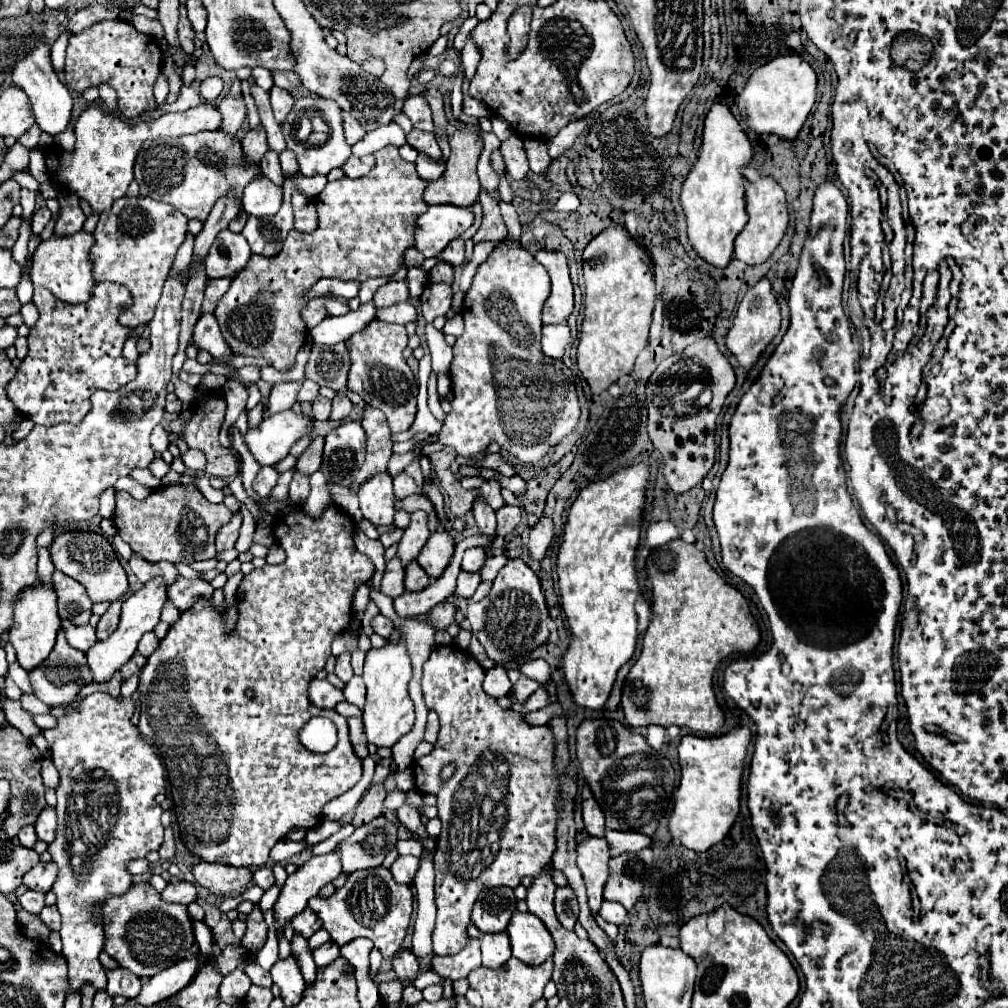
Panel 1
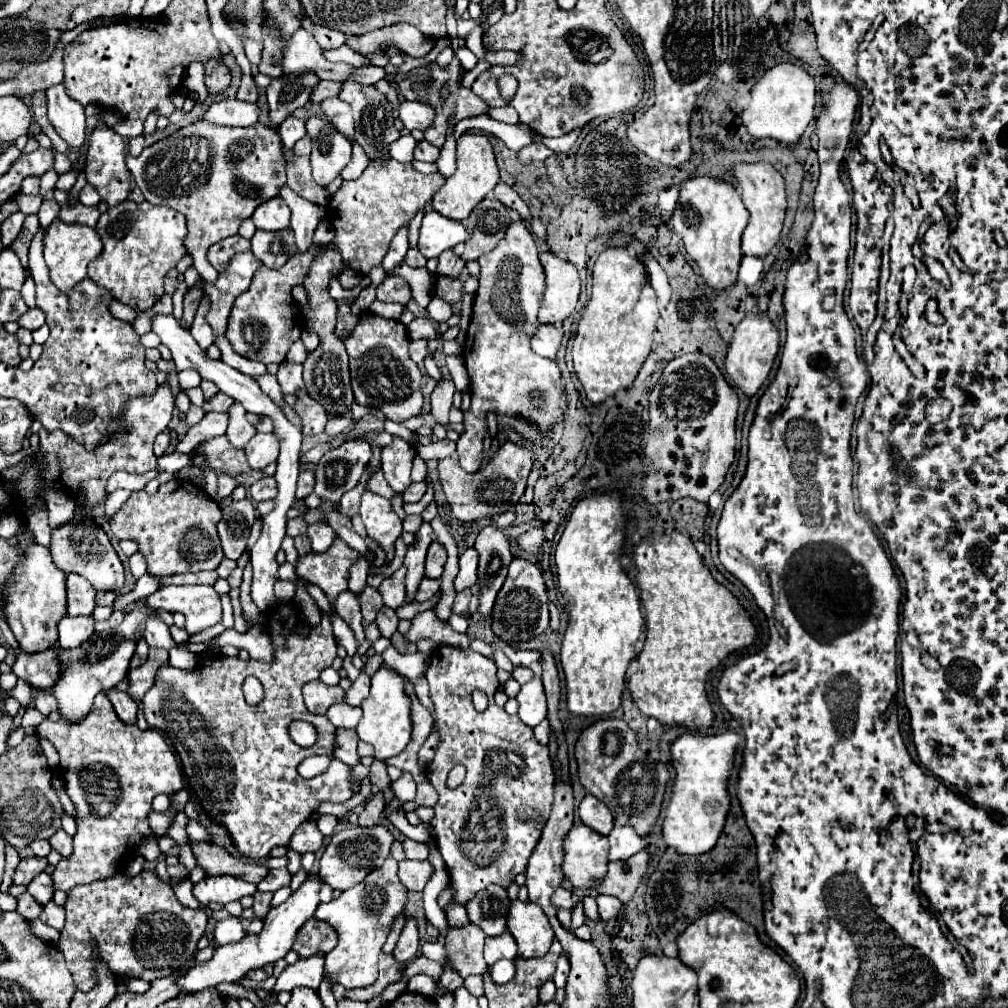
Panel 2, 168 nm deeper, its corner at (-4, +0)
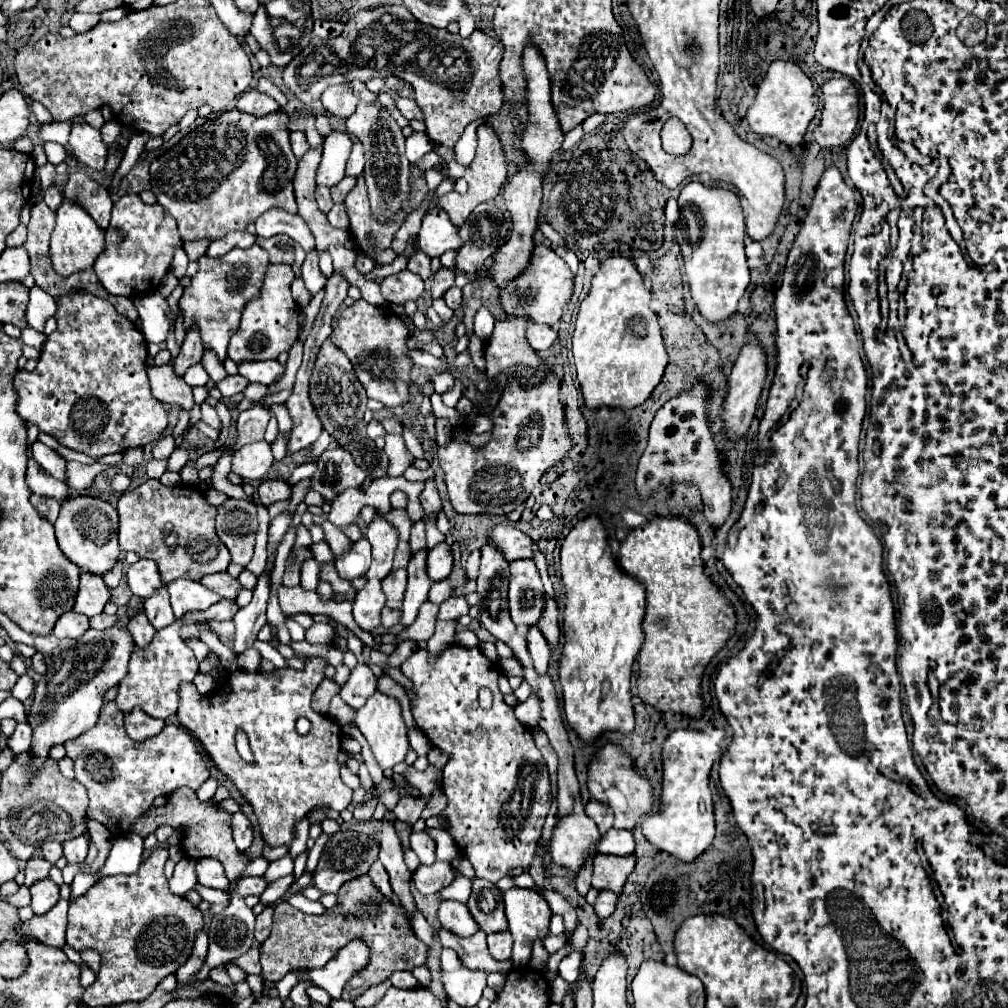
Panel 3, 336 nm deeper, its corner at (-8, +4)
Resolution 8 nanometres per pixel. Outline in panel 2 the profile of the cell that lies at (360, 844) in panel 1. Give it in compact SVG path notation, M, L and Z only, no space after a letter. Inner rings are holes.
M377 824L371 828L363 828L363 826L349 826L343 832L337 832L331 842L327 844L323 856L321 856L321 868L319 874L323 878L323 882L327 882L331 888L339 888L339 890L347 890L355 884L359 884L371 870L379 868L385 858L391 856L391 844L393 844L393 836L391 832Z

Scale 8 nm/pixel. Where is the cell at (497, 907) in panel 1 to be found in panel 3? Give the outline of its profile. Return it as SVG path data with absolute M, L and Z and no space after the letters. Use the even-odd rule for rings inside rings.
M473 880L473 892L469 896L467 908L481 930L489 932L503 932L507 930L505 908L503 908L503 894L501 890L487 880Z

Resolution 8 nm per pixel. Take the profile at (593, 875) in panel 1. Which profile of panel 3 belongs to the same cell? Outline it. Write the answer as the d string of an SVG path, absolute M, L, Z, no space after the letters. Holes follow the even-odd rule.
M575 796L575 806L571 814L563 816L549 840L549 856L553 862L577 872L585 860L585 854L595 846L601 834L591 818L583 810L581 796Z

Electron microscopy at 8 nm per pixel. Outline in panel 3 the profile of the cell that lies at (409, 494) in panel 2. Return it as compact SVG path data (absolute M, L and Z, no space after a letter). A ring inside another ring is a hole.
M431 480L425 482L425 490L421 494L421 504L425 508L425 516L431 516L433 520L437 520L437 516L441 512L441 498L437 494L435 482L431 482Z

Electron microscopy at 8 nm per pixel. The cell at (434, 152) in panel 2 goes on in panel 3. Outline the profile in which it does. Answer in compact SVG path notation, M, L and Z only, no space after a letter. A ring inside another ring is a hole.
M429 152L429 154L425 154L425 156L417 162L417 166L419 166L421 170L429 170L429 168L439 166L439 164L441 164L441 156L439 156L437 152Z

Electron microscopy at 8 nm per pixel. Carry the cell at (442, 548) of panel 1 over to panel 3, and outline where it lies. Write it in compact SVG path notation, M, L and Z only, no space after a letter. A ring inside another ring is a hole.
M439 544L427 552L427 574L429 580L439 582L445 580L453 570L453 554L449 544Z

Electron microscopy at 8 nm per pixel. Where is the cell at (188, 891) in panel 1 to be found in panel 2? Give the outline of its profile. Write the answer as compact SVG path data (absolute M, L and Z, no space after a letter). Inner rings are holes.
M207 876L193 886L193 896L201 906L207 906L211 902L233 902L247 894L255 894L255 890L255 884L247 884L235 876Z

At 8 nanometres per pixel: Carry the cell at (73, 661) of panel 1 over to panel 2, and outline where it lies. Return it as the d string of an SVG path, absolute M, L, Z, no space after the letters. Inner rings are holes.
M59 644L39 654L19 654L13 664L13 674L31 684L35 690L51 690L55 676L59 676L59 668L63 668L63 664L55 660L55 652L59 652Z

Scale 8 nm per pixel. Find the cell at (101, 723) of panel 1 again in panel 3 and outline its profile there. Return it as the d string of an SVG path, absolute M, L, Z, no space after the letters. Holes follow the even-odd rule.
M107 702L101 710L99 722L91 730L77 736L75 740L69 740L65 744L65 750L67 756L75 762L75 778L87 788L89 816L93 820L99 820L115 836L127 834L131 824L151 808L157 796L167 796L181 786L189 786L191 790L197 790L211 776L211 766L203 748L199 746L195 736L191 736L183 726L169 724L163 728L161 734L147 738L145 742L133 742L123 728L123 714L119 712L115 702Z

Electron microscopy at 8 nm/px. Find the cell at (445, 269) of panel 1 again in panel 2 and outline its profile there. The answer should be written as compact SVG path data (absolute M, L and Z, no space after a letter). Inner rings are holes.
M437 276L435 278L435 296L447 300L449 304L455 304L463 296L463 284L459 278L451 280L449 276Z

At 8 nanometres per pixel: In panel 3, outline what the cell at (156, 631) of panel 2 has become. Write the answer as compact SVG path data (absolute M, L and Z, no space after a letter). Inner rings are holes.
M167 586L159 588L159 592L155 592L155 596L149 596L143 602L143 608L145 608L145 614L151 620L151 624L153 624L155 630L161 630L161 628L165 628L165 626L169 626L169 624L175 622L171 604L169 604Z

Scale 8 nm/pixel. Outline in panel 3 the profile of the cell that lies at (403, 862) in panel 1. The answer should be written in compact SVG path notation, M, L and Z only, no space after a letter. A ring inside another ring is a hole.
M435 862L431 866L419 866L413 872L413 882L421 894L435 894L447 888L455 878L455 870L449 862Z

